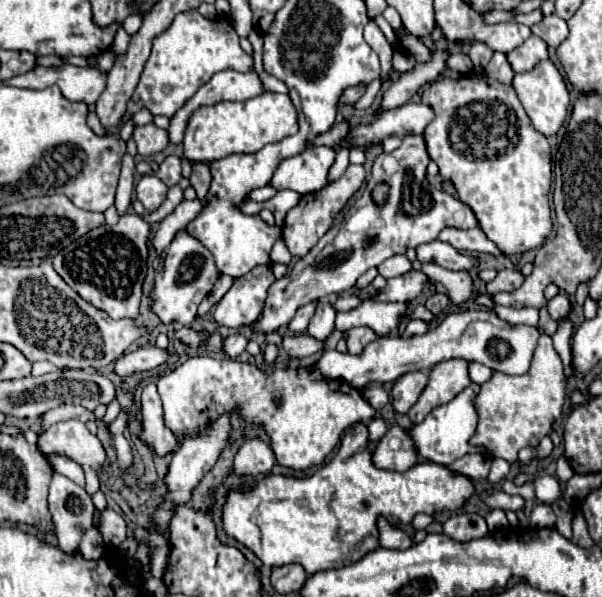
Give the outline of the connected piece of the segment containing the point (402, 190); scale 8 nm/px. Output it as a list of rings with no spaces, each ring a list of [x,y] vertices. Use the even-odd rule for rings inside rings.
[[[421,135],[405,137],[403,145],[395,149],[391,157],[395,157],[399,163],[397,171],[389,175],[379,163],[375,163],[371,181],[367,183],[369,187],[375,187],[379,181],[389,183],[389,199],[383,205],[377,205],[371,199],[371,191],[363,191],[363,195],[347,211],[345,223],[339,229],[339,237],[329,241],[319,255],[307,255],[305,259],[299,259],[283,279],[277,279],[275,285],[271,285],[263,315],[257,321],[257,331],[275,331],[287,325],[301,305],[323,299],[331,293],[349,291],[367,269],[381,265],[385,259],[397,253],[405,253],[407,247],[435,241],[445,227],[473,229],[479,225],[469,205],[445,191],[429,187],[425,169],[431,159],[425,151],[425,141]]]

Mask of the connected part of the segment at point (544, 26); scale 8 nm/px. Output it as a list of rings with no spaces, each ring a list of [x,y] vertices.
[[[555,13],[543,17],[541,23],[537,23],[537,25],[531,27],[531,31],[533,31],[535,35],[539,35],[539,37],[541,37],[549,47],[553,47],[553,49],[557,49],[557,47],[567,39],[567,35],[569,35],[567,23],[565,23],[561,17],[557,17]]]

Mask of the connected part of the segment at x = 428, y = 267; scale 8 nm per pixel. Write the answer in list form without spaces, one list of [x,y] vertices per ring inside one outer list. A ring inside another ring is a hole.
[[[421,263],[421,269],[433,279],[433,281],[441,281],[447,291],[449,291],[449,299],[453,303],[463,303],[471,297],[473,293],[473,281],[469,277],[467,271],[449,271],[443,269],[439,265],[431,265],[431,263]]]

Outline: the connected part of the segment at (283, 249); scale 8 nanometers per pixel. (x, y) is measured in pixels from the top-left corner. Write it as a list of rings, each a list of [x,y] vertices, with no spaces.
[[[279,235],[277,241],[275,241],[275,245],[273,245],[273,251],[271,251],[271,261],[273,261],[273,263],[285,263],[285,265],[289,265],[291,259],[293,259],[293,255],[289,253],[283,237]]]

